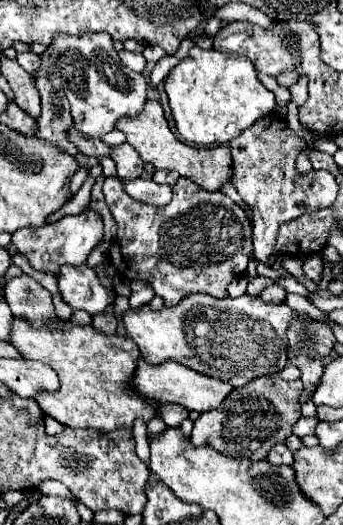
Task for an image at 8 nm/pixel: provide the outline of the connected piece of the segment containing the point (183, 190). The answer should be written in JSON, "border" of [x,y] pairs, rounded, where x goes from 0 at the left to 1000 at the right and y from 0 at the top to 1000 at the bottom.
{"border":[[[312,337],[300,352],[306,383],[324,383],[324,410],[341,425],[341,455],[335,455],[335,474],[324,478],[324,501],[370,528],[370,531],[411,531],[429,535],[464,566],[475,566],[487,585],[510,585],[528,570],[539,570],[557,558],[609,558],[633,570],[662,566],[662,543],[714,520],[726,505],[726,490],[738,482],[738,425],[720,413],[720,406],[685,390],[662,371],[644,364],[609,368],[569,349],[545,341],[522,341],[510,349],[510,368],[499,387],[475,394],[446,394],[411,383],[382,379],[341,337]]]}

